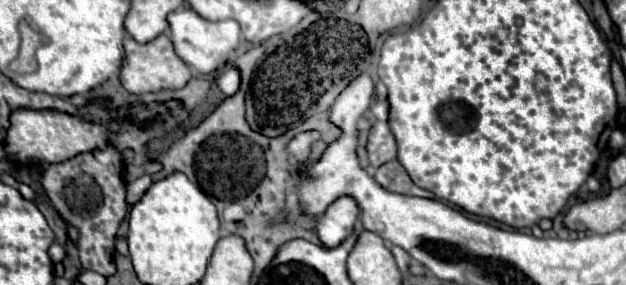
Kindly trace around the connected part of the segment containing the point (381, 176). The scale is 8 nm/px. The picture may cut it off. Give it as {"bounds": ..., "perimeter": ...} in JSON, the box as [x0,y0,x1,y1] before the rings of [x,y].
{"bounds":[375,161,437,199],"perimeter":[[[387,161],[381,167],[377,167],[375,171],[375,181],[389,189],[389,191],[407,191],[407,195],[415,195],[415,197],[425,197],[425,199],[437,199],[431,191],[425,191],[421,187],[417,187],[411,177],[407,175],[407,171],[403,169],[403,165],[399,161]]]}

